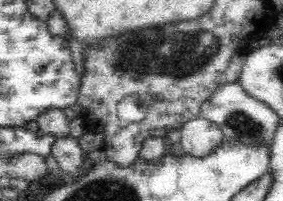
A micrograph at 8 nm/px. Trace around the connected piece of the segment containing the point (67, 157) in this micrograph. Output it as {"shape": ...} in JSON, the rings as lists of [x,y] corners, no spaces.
{"shape":[[[57,138],[51,149],[51,155],[56,159],[60,168],[64,170],[66,180],[74,180],[82,176],[82,164],[85,152],[80,148],[79,138]]]}

